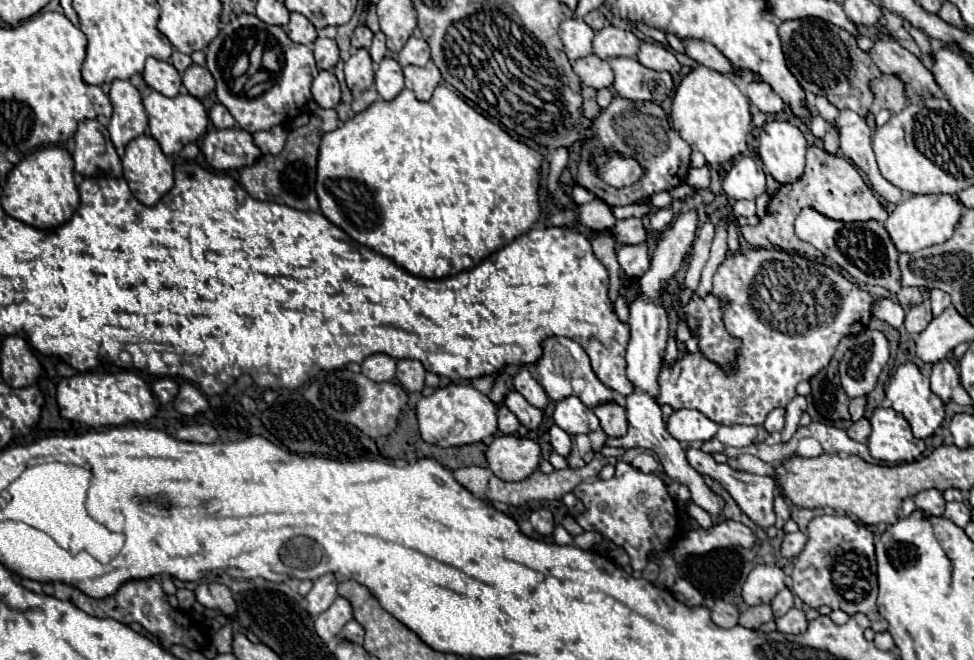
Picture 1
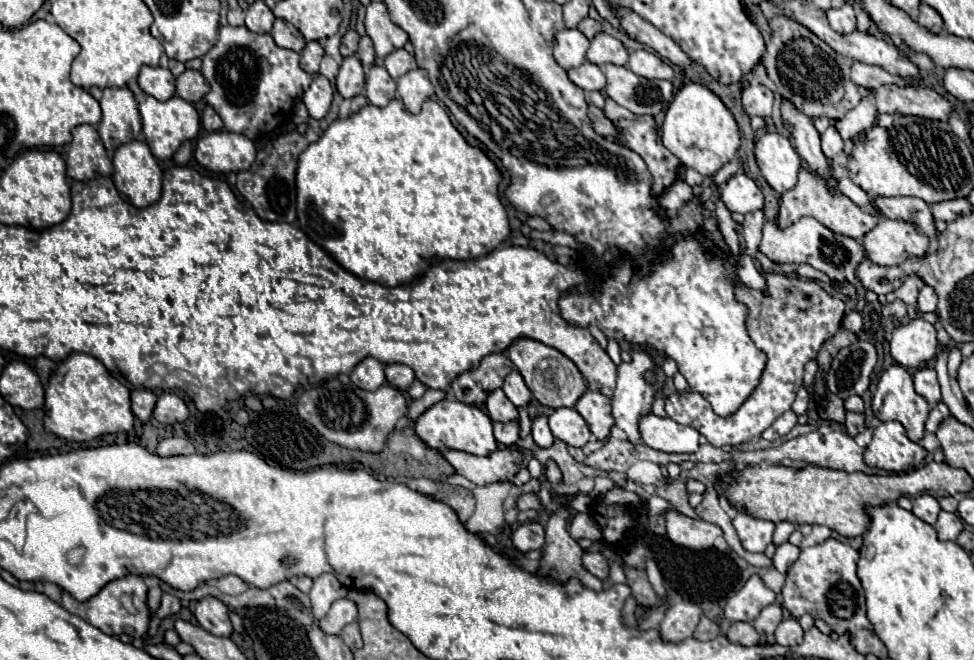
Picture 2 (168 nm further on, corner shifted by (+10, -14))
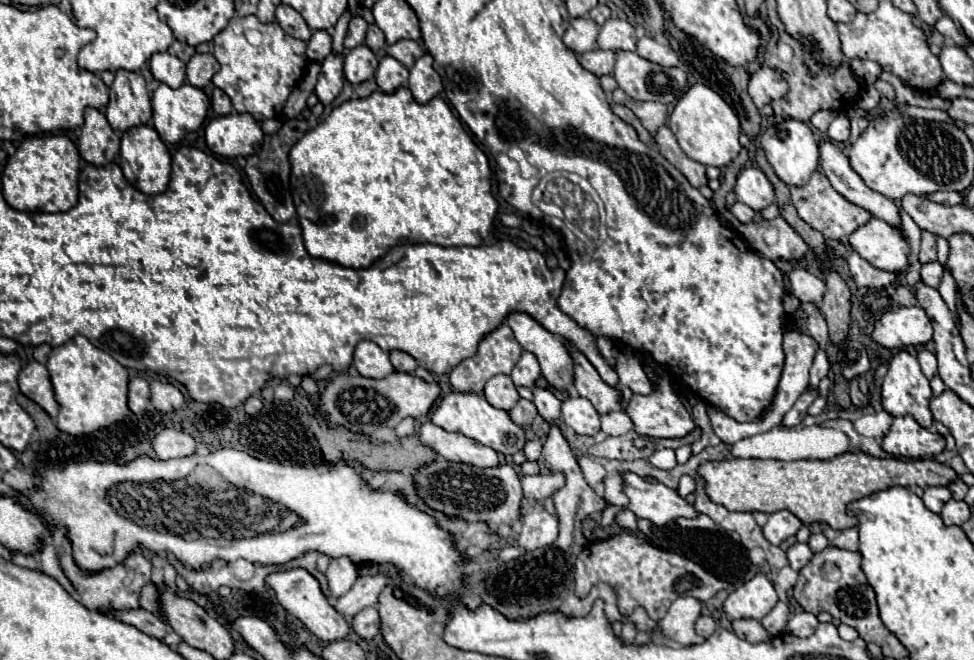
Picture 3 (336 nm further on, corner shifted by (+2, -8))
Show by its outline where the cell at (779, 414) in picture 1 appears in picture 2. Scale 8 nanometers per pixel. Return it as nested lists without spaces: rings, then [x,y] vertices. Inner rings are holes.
[[[788,410],[788,412],[784,412],[770,428],[766,428],[762,436],[764,436],[766,440],[778,440],[778,438],[782,438],[784,434],[788,434],[788,432],[796,426],[796,422],[798,422],[798,416],[796,416],[792,410]]]

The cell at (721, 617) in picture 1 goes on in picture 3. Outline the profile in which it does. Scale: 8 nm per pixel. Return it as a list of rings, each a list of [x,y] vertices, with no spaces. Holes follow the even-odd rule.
[[[700,616],[700,618],[696,620],[696,632],[698,632],[700,636],[708,638],[714,630],[716,630],[716,622],[714,622],[710,616]]]

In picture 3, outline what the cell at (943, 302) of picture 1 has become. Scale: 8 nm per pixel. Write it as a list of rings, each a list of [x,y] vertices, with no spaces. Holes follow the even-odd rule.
[[[932,262],[932,264],[922,266],[922,282],[926,286],[938,288],[940,282],[942,282],[942,274],[944,274],[944,268],[942,268],[940,262]]]

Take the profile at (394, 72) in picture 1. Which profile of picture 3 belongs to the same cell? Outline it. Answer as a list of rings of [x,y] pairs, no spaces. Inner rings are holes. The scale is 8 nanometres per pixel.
[[[384,56],[380,60],[380,66],[376,70],[376,84],[382,92],[392,94],[400,86],[406,86],[408,82],[408,70],[392,56]]]

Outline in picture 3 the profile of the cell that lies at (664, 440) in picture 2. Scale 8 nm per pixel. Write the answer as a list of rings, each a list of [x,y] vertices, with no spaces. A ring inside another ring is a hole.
[[[648,364],[643,366],[648,378],[652,380],[652,394],[648,396],[640,396],[634,394],[632,400],[628,402],[626,412],[630,414],[632,422],[634,422],[634,430],[642,436],[650,436],[650,438],[684,438],[686,434],[690,434],[692,430],[696,430],[694,420],[690,418],[688,410],[682,406],[682,402],[678,400],[678,396],[674,394],[671,379],[669,377],[660,377],[655,374]]]

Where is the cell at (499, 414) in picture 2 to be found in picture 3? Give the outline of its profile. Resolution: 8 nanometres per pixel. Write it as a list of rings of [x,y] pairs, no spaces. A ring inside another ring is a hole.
[[[498,374],[488,380],[488,384],[484,388],[484,396],[492,406],[502,408],[506,412],[512,410],[512,406],[520,400],[520,394],[518,394],[512,378],[504,376],[504,374]]]

